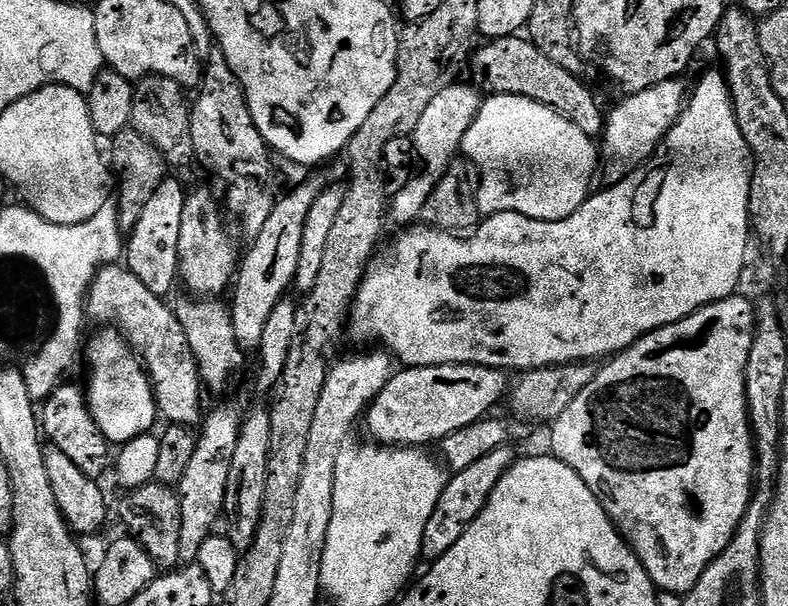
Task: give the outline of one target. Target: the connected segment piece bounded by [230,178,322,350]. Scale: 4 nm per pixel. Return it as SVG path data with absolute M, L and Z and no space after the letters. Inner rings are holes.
M305 178L300 184L277 199L274 210L270 210L270 218L266 218L266 226L251 241L248 253L243 253L238 264L238 271L231 289L230 307L235 338L240 347L254 350L261 342L263 327L274 314L274 306L289 295L298 270L298 254L306 246L306 218L310 218L310 210L322 195L322 187L316 180ZM236 288L236 289L235 289ZM289 288L289 292L288 292Z

